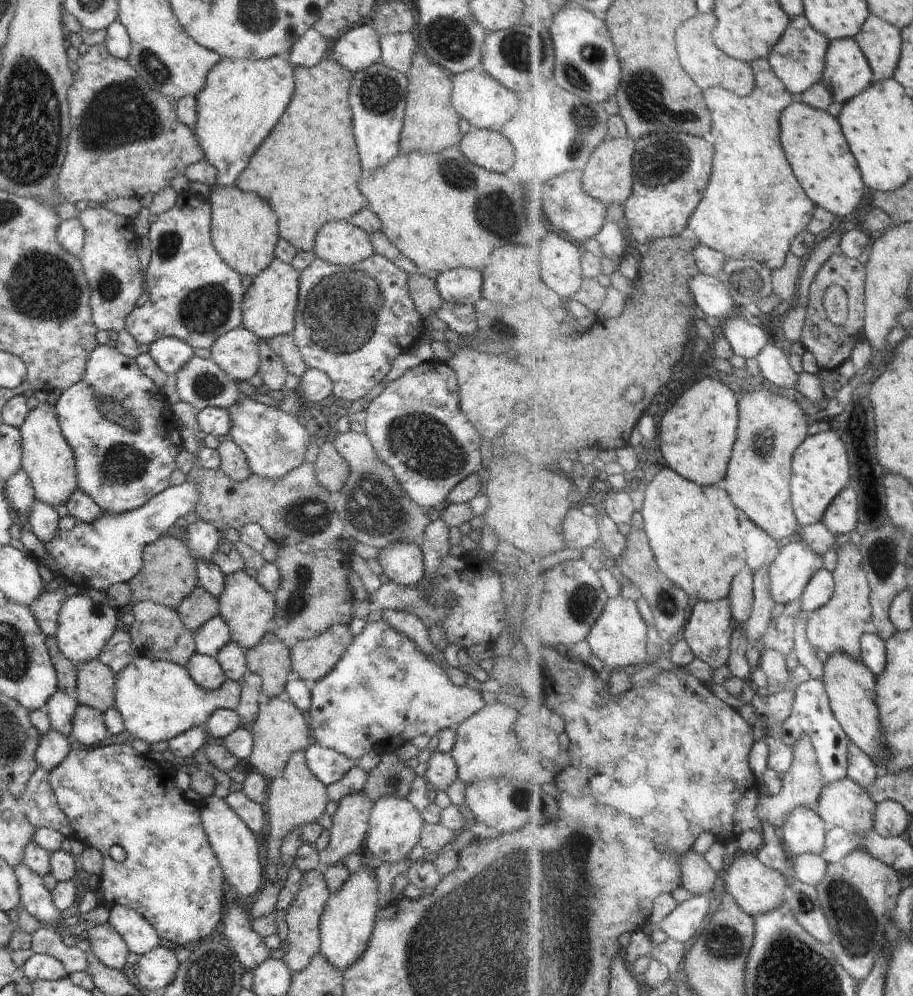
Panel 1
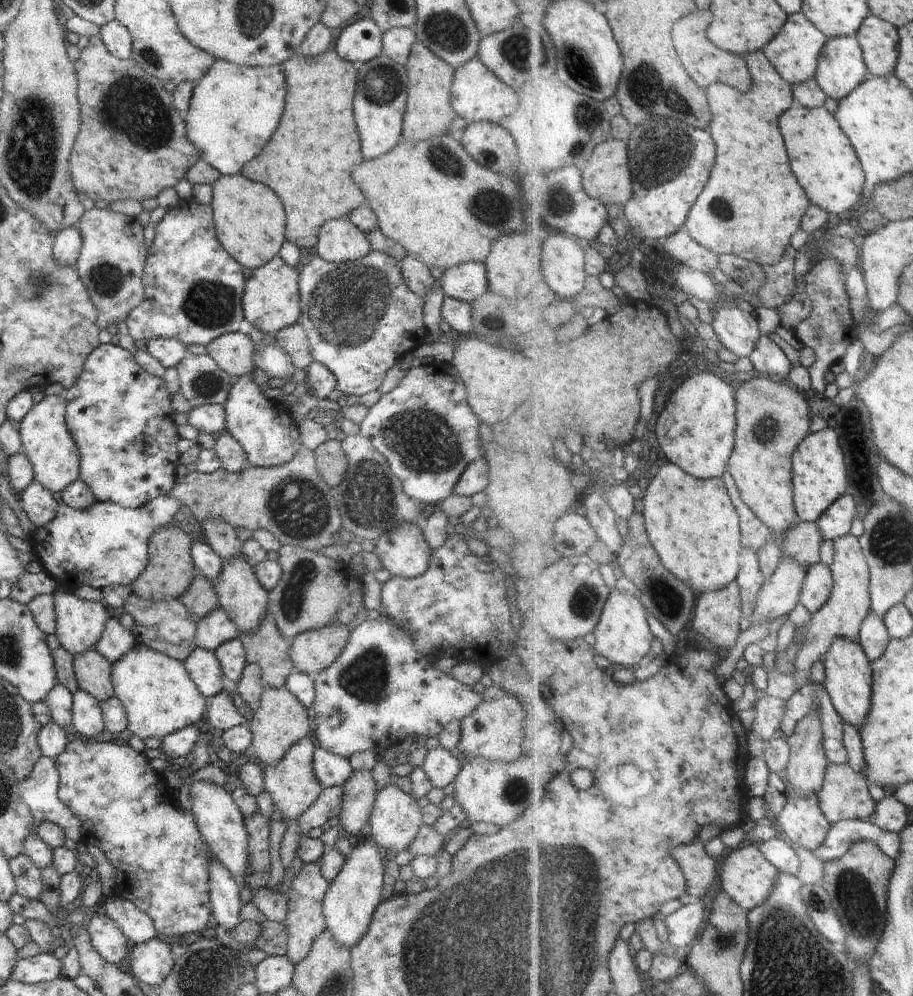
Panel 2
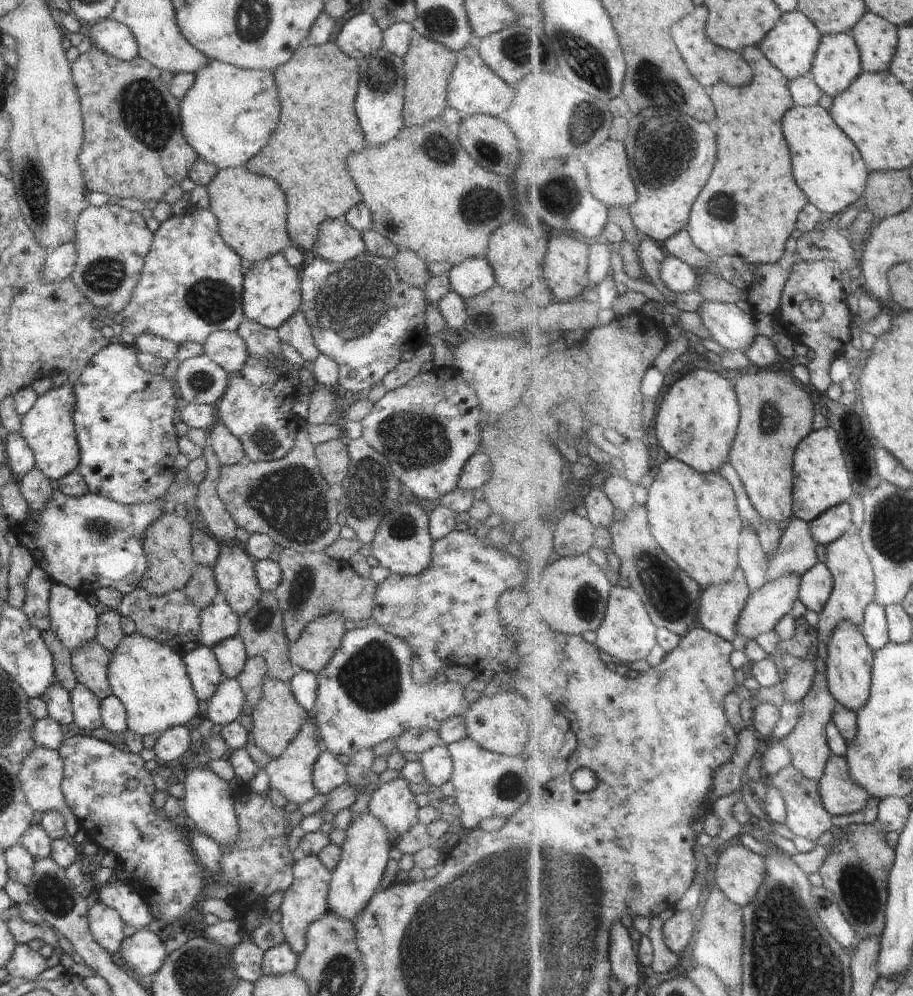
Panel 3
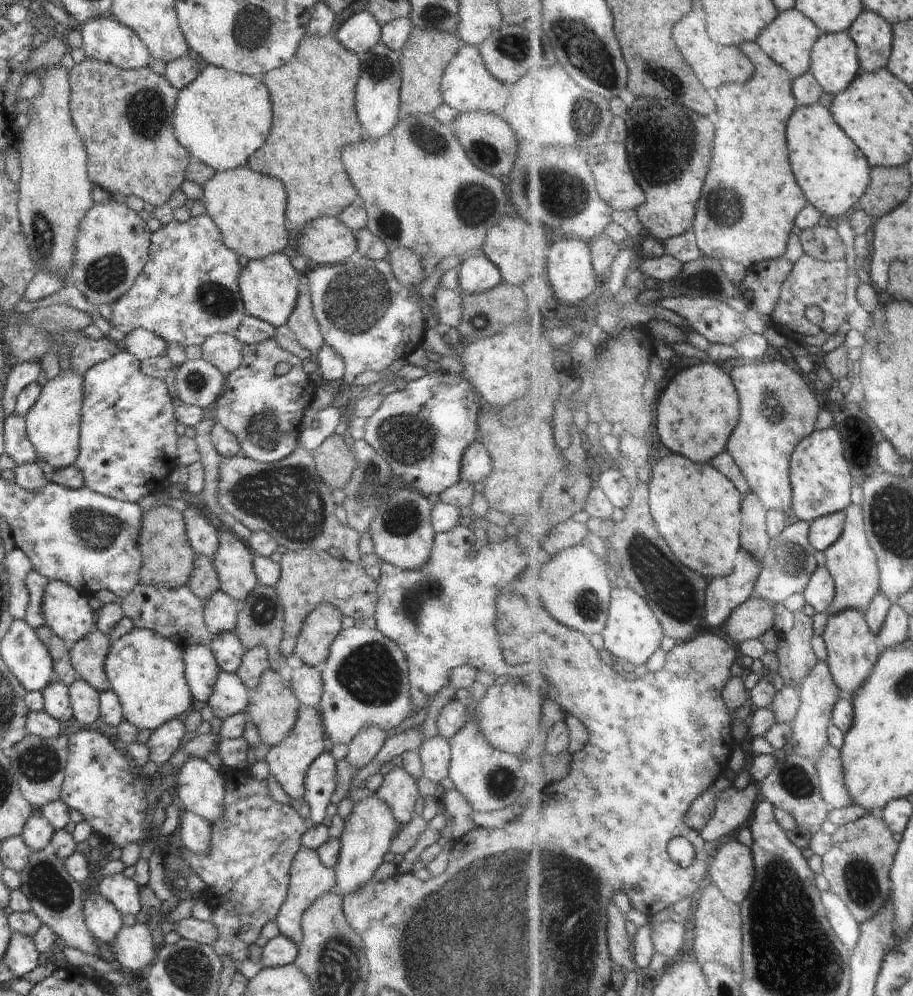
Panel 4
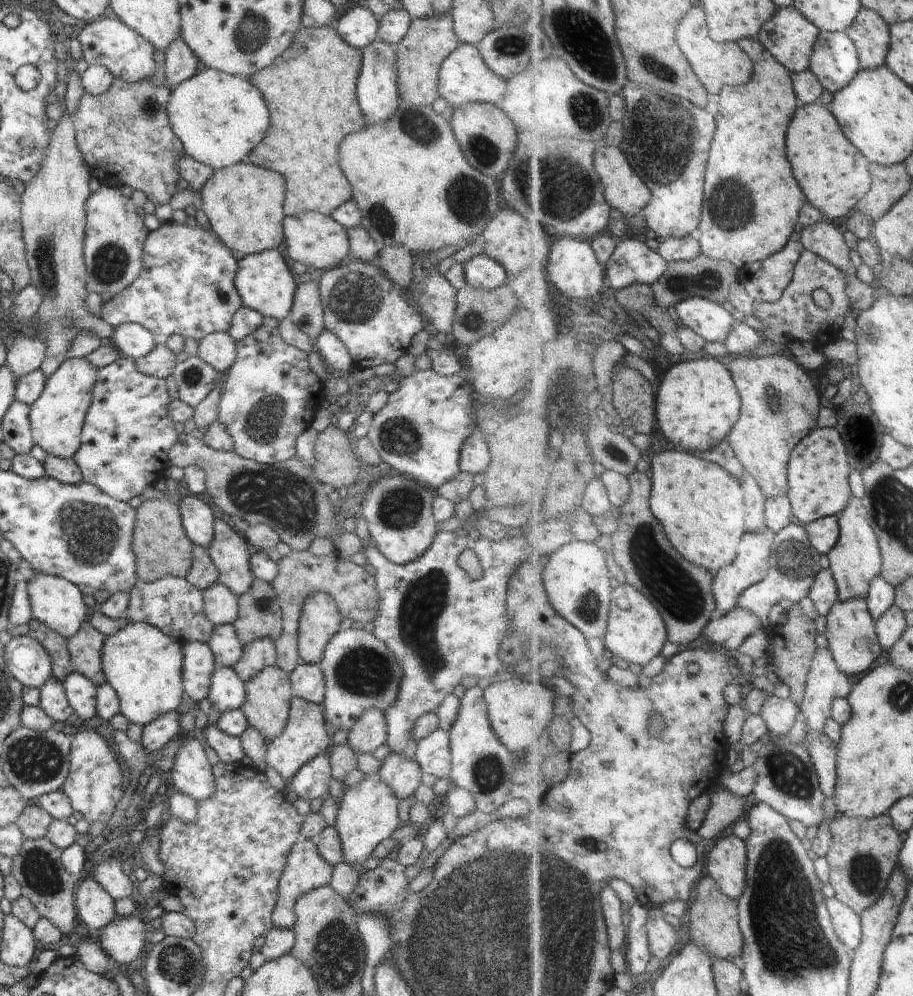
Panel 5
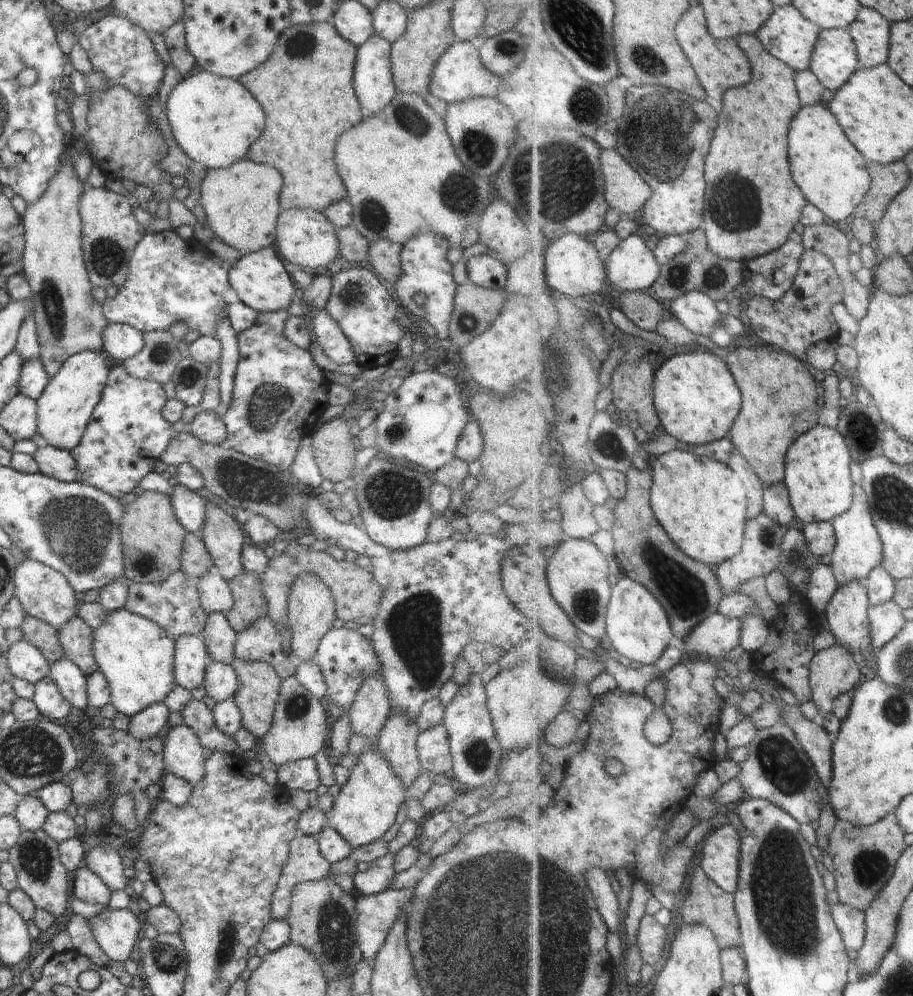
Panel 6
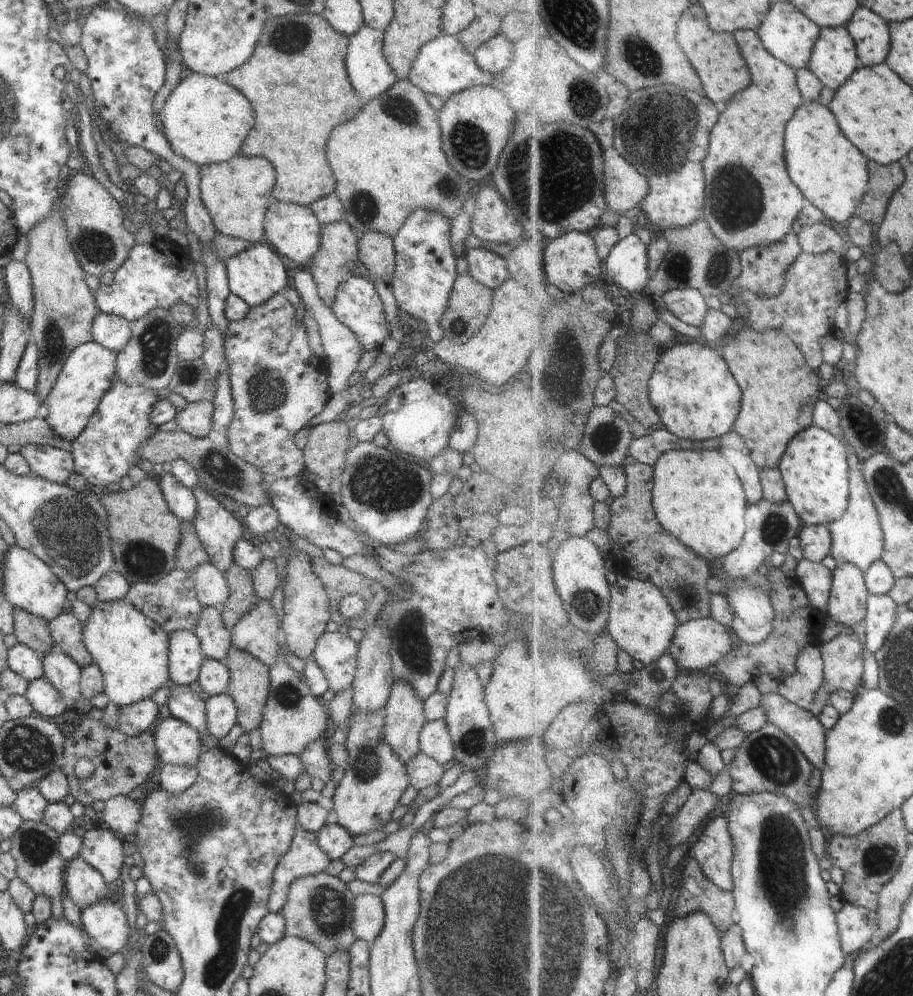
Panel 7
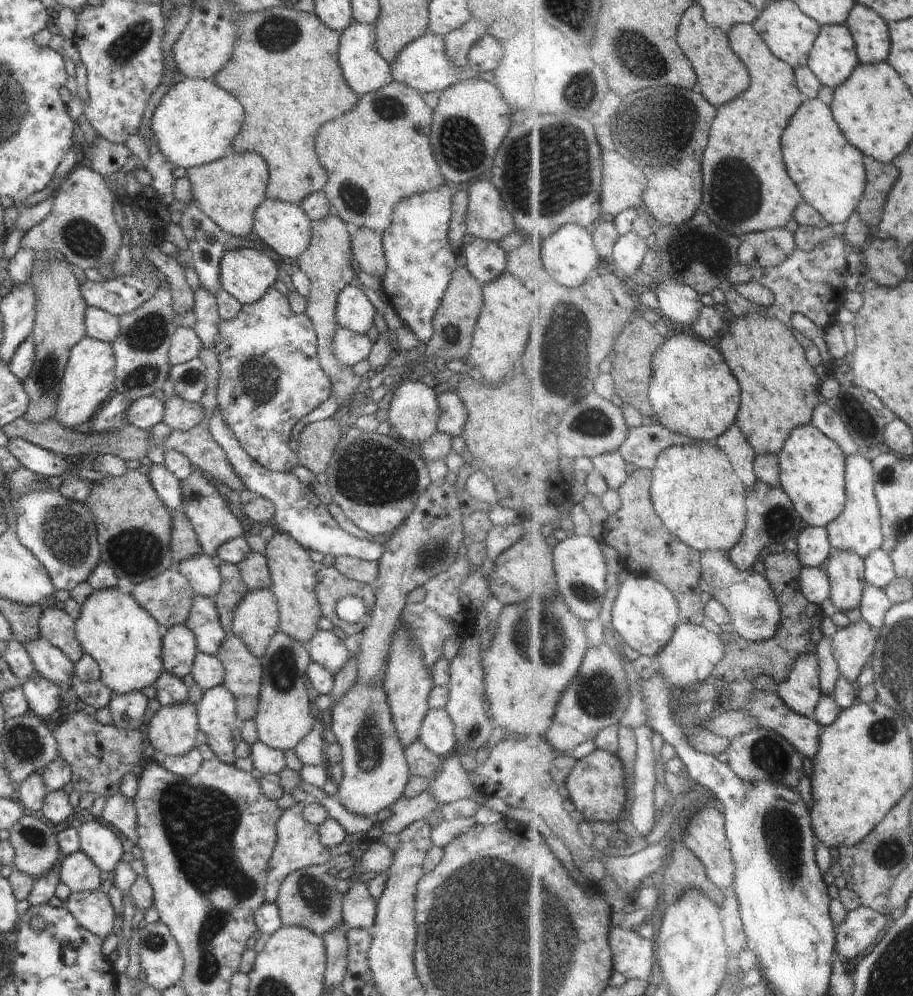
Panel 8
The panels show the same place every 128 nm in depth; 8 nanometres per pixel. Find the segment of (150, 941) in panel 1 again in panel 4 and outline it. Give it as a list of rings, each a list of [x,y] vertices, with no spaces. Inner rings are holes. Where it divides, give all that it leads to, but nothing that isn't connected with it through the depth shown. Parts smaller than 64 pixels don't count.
[[[115,873],[102,878],[96,889],[104,898],[108,898],[120,914],[144,918],[144,911],[140,906],[138,886],[122,873]]]

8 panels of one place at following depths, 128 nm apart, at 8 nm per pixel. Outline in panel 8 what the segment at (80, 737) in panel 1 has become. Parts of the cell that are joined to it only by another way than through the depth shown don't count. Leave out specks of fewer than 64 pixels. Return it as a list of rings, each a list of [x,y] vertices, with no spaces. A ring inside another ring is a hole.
[[[36,638],[36,640],[26,640],[22,646],[28,652],[28,656],[34,662],[34,668],[44,678],[54,682],[60,688],[70,687],[70,680],[74,672],[74,663],[68,660],[68,657],[53,644],[50,644],[45,638]]]

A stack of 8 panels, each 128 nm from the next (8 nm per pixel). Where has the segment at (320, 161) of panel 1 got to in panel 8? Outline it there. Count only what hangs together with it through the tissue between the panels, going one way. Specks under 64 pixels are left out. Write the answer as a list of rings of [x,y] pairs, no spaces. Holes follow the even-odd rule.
[[[268,8],[260,12],[245,12],[238,18],[240,40],[232,50],[232,58],[212,78],[216,86],[229,92],[244,106],[246,118],[238,136],[233,140],[233,152],[256,152],[266,161],[269,182],[266,199],[299,204],[314,192],[324,190],[328,182],[324,166],[314,150],[316,132],[322,124],[340,118],[356,108],[360,95],[354,92],[343,77],[338,62],[340,33],[328,28],[315,14],[293,8]]]

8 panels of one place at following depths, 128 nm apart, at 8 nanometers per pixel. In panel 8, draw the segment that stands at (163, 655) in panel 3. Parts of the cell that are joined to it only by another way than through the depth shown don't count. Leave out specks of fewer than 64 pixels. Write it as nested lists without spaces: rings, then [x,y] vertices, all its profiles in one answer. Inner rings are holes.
[[[120,588],[94,590],[80,609],[80,615],[75,620],[76,638],[85,654],[92,656],[98,664],[100,680],[104,686],[113,693],[124,695],[128,692],[140,692],[158,680],[158,676],[165,671],[161,659],[163,628],[128,592],[121,592]]]

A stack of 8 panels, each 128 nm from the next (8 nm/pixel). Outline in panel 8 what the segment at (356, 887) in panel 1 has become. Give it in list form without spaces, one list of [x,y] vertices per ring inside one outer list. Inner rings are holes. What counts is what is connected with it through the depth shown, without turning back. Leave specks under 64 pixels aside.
[[[358,679],[348,692],[344,692],[344,696],[340,696],[340,700],[333,700],[329,709],[330,730],[341,746],[343,768],[342,780],[332,797],[348,812],[375,821],[375,814],[390,808],[402,796],[410,775],[383,682],[362,684]]]

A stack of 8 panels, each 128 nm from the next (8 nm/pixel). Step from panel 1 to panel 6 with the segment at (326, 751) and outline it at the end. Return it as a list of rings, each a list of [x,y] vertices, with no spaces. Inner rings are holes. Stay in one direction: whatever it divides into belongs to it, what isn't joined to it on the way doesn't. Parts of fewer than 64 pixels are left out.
[[[314,757],[294,760],[284,766],[277,768],[278,782],[285,791],[296,788],[296,790],[316,790],[320,786],[320,773]]]

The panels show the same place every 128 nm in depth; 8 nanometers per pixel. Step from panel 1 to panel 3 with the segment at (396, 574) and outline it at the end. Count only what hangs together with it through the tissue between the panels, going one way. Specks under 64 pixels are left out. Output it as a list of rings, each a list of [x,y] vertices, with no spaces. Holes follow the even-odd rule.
[[[412,502],[399,503],[382,516],[371,542],[372,555],[392,573],[418,575],[430,566],[433,542],[429,532],[429,515],[422,506]]]

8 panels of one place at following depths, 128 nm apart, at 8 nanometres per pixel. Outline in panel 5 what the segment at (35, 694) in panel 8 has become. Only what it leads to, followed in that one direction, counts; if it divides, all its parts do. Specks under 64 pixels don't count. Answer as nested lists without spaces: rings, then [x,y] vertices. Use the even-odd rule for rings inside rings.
[[[52,676],[39,689],[40,704],[38,706],[56,723],[68,722],[75,712],[68,702],[62,681]]]

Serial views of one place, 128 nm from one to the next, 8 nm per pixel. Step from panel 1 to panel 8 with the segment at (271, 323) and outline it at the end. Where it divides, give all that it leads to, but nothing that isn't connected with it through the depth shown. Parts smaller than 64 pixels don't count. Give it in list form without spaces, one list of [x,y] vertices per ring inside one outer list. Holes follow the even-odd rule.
[[[226,250],[220,260],[220,284],[240,304],[253,304],[278,280],[278,262],[262,250]]]

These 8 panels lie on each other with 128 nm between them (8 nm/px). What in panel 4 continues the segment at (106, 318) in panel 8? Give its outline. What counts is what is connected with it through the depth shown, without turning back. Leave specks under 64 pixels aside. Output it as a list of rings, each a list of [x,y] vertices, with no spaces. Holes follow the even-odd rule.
[[[136,328],[126,335],[121,348],[132,353],[139,361],[154,356],[166,355],[168,343],[153,332],[144,328]]]

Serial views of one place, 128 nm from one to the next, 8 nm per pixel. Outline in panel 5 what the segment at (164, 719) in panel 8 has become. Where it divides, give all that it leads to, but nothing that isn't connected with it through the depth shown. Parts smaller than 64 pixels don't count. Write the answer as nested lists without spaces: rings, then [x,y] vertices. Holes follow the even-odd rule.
[[[200,737],[186,738],[182,748],[176,752],[170,770],[174,788],[195,802],[212,798],[216,786],[204,746]]]

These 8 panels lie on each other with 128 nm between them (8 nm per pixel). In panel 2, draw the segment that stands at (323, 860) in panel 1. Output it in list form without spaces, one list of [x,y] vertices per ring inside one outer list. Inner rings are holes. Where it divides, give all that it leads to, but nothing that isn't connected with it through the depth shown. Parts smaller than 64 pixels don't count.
[[[353,770],[352,776],[341,787],[342,810],[339,824],[346,835],[360,835],[368,825],[377,790],[370,770]]]

